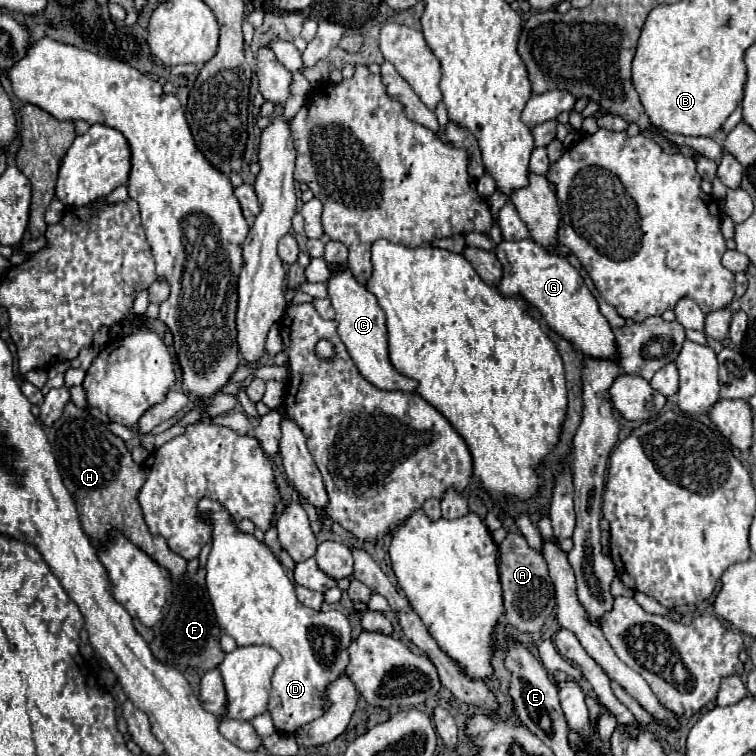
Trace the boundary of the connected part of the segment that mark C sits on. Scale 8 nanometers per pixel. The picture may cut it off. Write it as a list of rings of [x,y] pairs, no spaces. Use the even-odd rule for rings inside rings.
[[[334,265],[330,271],[330,279],[326,281],[328,297],[332,301],[332,307],[336,309],[336,321],[338,321],[338,335],[344,341],[356,369],[362,373],[366,381],[376,385],[378,389],[386,391],[416,391],[418,383],[410,377],[400,375],[390,359],[388,359],[388,343],[386,343],[386,319],[384,311],[376,301],[376,295],[370,293],[364,285],[360,285],[348,265]]]

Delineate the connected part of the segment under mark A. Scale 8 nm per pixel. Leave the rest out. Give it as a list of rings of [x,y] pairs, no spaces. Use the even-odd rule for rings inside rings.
[[[508,533],[498,549],[498,573],[504,589],[504,609],[506,621],[518,631],[536,633],[542,629],[544,619],[554,609],[554,585],[548,577],[546,559],[536,549],[528,547],[526,539],[520,533]]]

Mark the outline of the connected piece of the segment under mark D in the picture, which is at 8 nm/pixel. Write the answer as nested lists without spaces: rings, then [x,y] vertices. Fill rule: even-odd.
[[[202,499],[200,511],[212,513],[212,551],[208,555],[206,563],[206,587],[208,595],[216,613],[216,619],[220,623],[220,629],[230,635],[238,647],[248,645],[268,645],[274,647],[282,655],[282,663],[276,667],[272,675],[272,691],[270,691],[270,715],[274,719],[274,725],[282,733],[296,733],[302,725],[318,719],[326,713],[328,701],[324,699],[324,693],[332,681],[336,681],[348,665],[348,647],[352,643],[352,629],[348,623],[348,617],[340,611],[314,611],[310,607],[304,607],[296,593],[294,583],[286,577],[284,567],[280,561],[272,555],[272,551],[266,547],[266,543],[260,543],[254,535],[240,533],[236,523],[230,519],[228,511],[222,509],[216,501]]]

